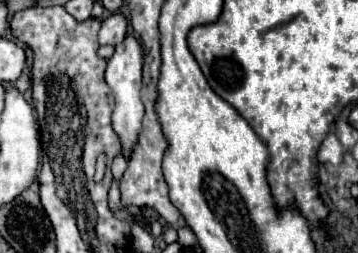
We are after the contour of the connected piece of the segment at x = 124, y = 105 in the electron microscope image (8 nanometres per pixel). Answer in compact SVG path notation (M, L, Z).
M127 34L121 44L115 46L115 54L107 60L107 70L105 70L105 80L109 88L113 90L115 96L115 110L113 110L113 128L121 138L123 152L129 158L131 148L137 140L139 128L141 128L141 118L143 118L143 102L139 96L141 90L141 66L143 66L143 54L137 38L133 34Z

